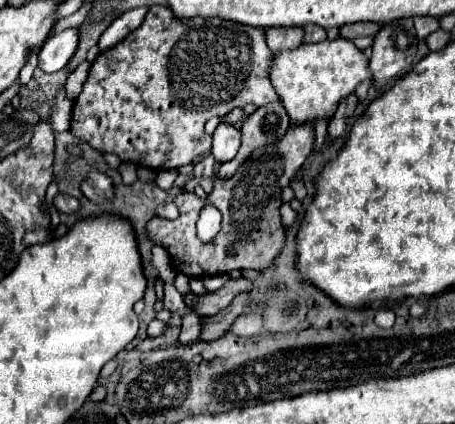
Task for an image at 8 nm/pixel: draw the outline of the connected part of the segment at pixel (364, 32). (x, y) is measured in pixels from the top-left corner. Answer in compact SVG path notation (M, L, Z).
M354 23L354 25L344 25L344 29L340 27L340 35L354 41L356 37L374 37L382 27L374 25L374 23Z

